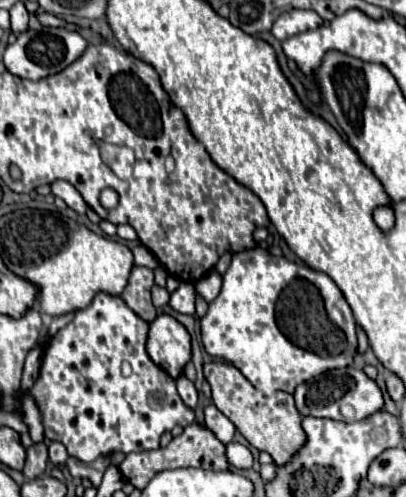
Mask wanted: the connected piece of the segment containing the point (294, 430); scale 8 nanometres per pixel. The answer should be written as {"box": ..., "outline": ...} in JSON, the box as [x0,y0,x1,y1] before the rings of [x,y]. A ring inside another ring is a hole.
{"box":[203,362,305,466],"outline":[[[225,362],[203,364],[203,374],[213,392],[213,404],[235,424],[251,446],[269,452],[275,464],[281,466],[291,454],[295,454],[295,450],[299,450],[299,446],[303,446],[305,434],[301,428],[301,414],[295,408],[291,394],[275,392],[271,396],[257,396],[249,380],[233,364]]]}

